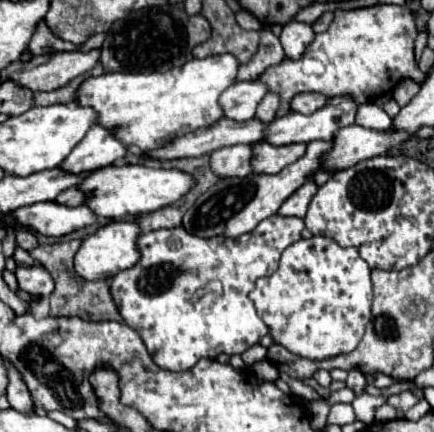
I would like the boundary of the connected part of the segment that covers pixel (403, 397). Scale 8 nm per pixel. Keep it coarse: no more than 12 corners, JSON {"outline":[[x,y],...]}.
{"outline":[[410,390],[388,396],[386,402],[406,412],[418,402]]}

